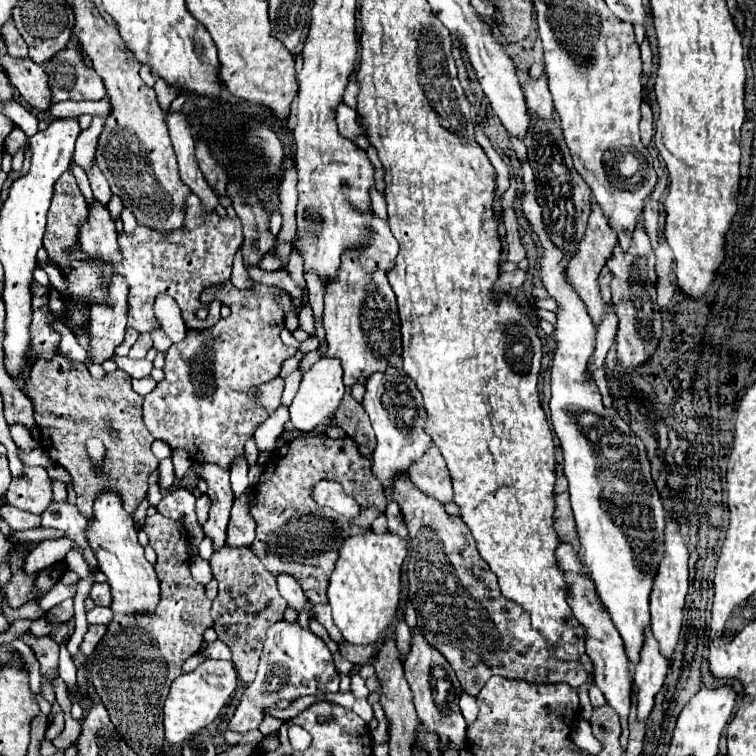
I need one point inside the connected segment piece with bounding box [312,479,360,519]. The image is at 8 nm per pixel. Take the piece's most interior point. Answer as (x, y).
(328, 493)

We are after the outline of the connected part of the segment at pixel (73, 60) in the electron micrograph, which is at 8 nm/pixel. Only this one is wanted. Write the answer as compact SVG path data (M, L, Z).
M72 43L66 49L58 51L54 59L46 61L42 69L46 69L50 77L50 91L54 103L66 99L100 101L108 95L98 73L94 73L80 49Z

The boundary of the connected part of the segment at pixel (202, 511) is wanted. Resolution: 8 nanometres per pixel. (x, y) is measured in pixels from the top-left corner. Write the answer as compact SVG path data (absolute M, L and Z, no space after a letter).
M202 495L202 497L196 501L196 513L198 513L198 523L200 523L200 525L206 523L208 509L210 509L210 499L208 499L206 495Z

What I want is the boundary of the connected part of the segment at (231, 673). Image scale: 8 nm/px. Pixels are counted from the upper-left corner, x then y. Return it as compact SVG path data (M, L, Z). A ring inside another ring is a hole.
M206 659L192 673L182 673L178 679L174 679L164 701L164 743L168 745L182 743L192 733L210 725L220 715L222 707L228 703L236 685L238 673L232 661L216 659Z

